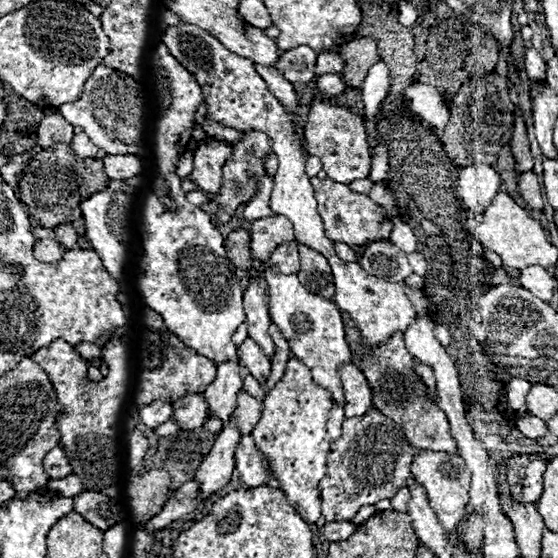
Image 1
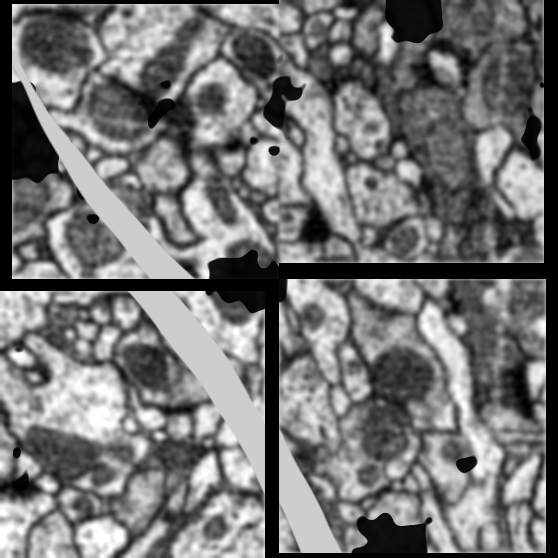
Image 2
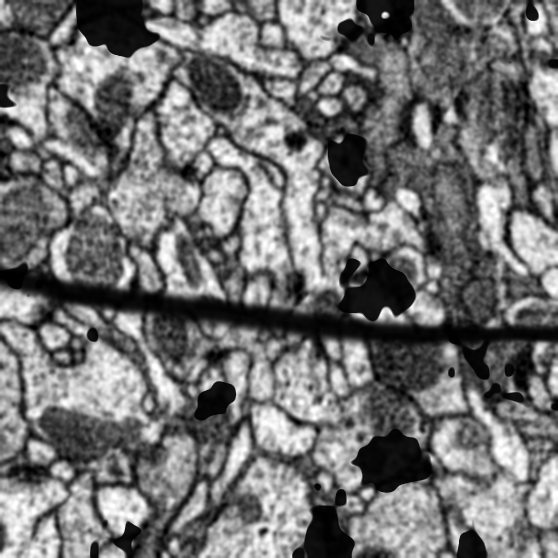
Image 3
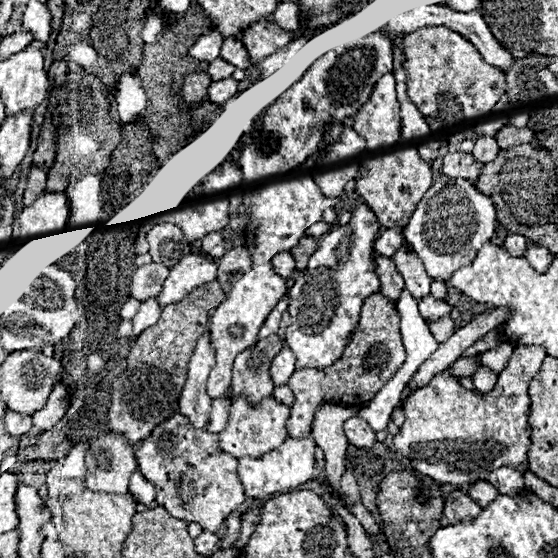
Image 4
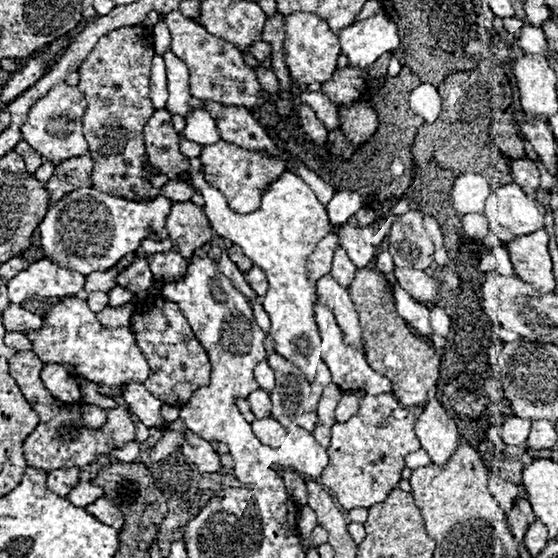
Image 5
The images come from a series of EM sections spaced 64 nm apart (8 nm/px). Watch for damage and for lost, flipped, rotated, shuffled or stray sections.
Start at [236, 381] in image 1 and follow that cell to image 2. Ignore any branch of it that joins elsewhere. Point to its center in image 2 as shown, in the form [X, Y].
[207, 417]

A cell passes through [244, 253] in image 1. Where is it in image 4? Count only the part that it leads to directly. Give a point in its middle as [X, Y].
[300, 253]

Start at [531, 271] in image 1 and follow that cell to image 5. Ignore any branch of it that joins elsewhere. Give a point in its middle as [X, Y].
[529, 254]

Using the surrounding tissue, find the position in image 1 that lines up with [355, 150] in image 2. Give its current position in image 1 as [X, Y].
[325, 171]

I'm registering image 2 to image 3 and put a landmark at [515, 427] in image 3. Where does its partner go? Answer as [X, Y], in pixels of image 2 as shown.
[494, 436]

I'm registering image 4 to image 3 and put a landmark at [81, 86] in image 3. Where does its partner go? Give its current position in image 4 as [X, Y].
[475, 96]

